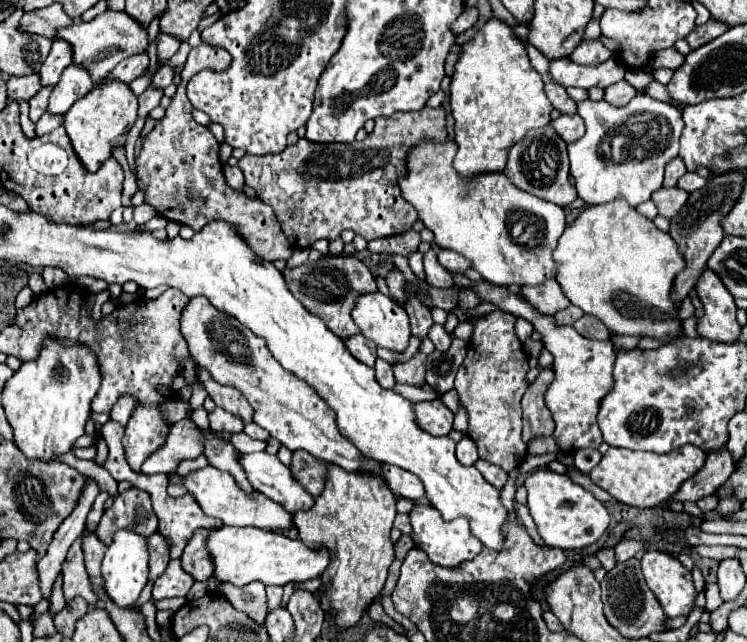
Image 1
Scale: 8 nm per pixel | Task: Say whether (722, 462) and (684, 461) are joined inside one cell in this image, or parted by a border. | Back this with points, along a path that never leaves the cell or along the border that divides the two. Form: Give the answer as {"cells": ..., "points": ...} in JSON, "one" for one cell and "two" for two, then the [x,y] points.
{"cells":"two","points":[[664,506],[678,492],[680,486],[688,478],[691,478],[694,474],[698,473],[698,470],[702,469],[707,455]]}

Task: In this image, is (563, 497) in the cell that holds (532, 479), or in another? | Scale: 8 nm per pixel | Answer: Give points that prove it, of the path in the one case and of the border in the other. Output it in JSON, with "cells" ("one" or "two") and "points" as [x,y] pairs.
{"cells":"one","points":[[546,490]]}

